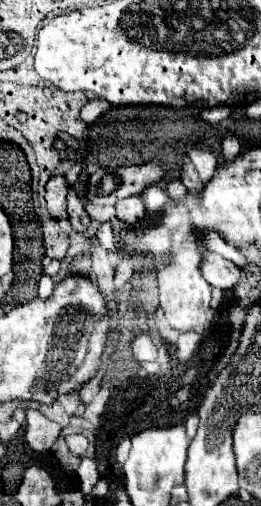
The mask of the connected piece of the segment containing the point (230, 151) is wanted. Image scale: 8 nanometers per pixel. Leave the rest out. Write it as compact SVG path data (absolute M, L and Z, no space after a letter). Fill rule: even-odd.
M231 134L226 136L221 142L221 155L223 159L229 161L235 158L241 152L241 146L238 137Z

